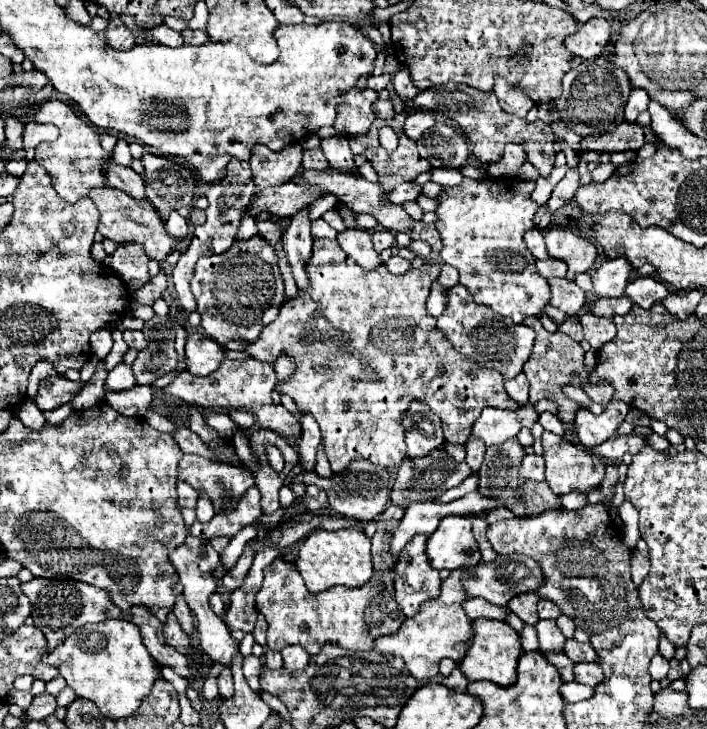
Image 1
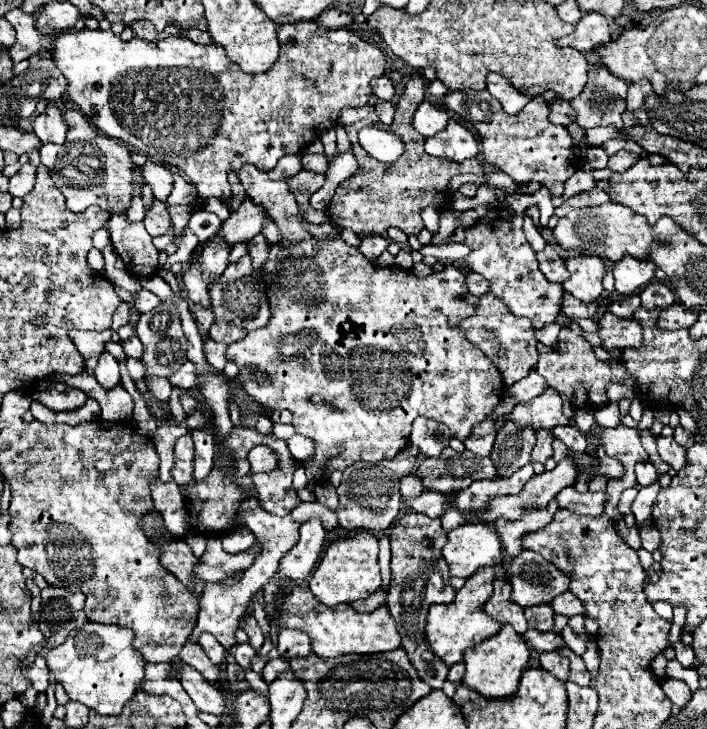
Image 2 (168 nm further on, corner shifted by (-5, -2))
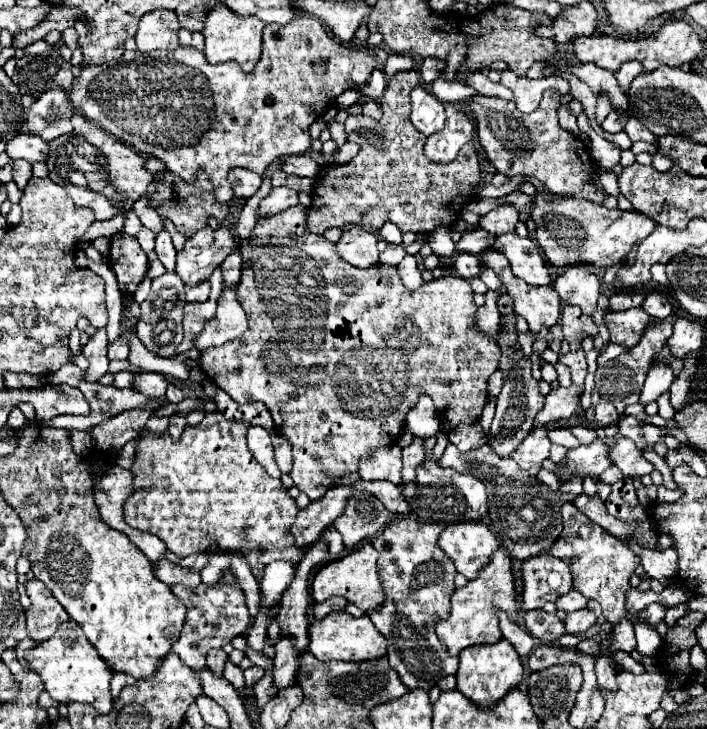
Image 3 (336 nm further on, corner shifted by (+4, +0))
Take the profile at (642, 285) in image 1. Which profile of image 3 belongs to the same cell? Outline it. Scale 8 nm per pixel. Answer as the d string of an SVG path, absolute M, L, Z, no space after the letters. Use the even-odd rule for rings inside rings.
M649 292L641 306L653 318L663 318L663 316L669 316L673 312L669 300L661 292Z

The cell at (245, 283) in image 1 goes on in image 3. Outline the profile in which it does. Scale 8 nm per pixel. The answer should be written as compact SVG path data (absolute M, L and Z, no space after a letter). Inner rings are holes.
M237 286L223 288L219 306L217 306L217 314L205 324L203 332L199 334L197 348L205 350L211 346L221 346L229 340L243 336L245 330L247 330L247 314L239 304Z

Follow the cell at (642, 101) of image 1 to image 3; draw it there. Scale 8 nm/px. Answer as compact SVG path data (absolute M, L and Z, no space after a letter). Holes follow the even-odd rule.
M625 62L625 64L615 72L615 78L617 78L621 90L623 90L623 92L629 92L631 80L637 78L641 72L643 72L643 68L641 68L639 62Z

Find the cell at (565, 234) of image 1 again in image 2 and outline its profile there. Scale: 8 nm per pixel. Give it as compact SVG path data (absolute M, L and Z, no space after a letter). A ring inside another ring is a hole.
M574 256L566 260L570 278L562 284L564 292L572 294L582 302L596 302L604 292L602 278L606 274L604 260L596 256Z

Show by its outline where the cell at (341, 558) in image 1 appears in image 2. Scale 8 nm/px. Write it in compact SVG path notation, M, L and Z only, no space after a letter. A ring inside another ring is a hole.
M360 532L358 536L350 536L344 540L336 540L328 546L328 550L322 556L322 562L316 566L316 570L310 576L310 590L312 594L326 606L336 606L336 604L350 604L354 600L364 600L370 594L380 588L380 566L378 566L378 540L370 532Z

